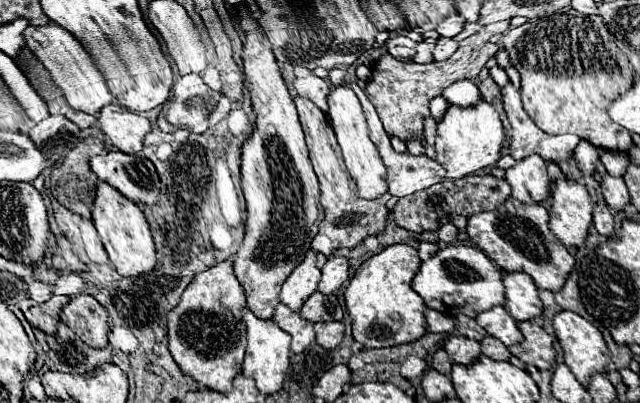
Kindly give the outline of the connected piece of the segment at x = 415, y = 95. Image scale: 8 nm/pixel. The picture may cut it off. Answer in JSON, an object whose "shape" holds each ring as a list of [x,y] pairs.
{"shape":[[[504,20],[484,26],[478,34],[466,38],[460,42],[460,48],[450,56],[450,60],[444,62],[428,62],[428,64],[416,64],[412,60],[396,60],[390,54],[382,54],[382,58],[372,68],[372,78],[366,84],[366,96],[374,104],[384,130],[388,136],[396,136],[404,142],[408,140],[424,140],[422,124],[424,118],[430,116],[428,102],[434,96],[440,96],[442,90],[456,80],[472,80],[478,76],[478,72],[484,68],[488,58],[492,58],[498,50],[496,44],[488,42],[488,38],[495,34],[503,34],[510,29],[510,21]]]}

